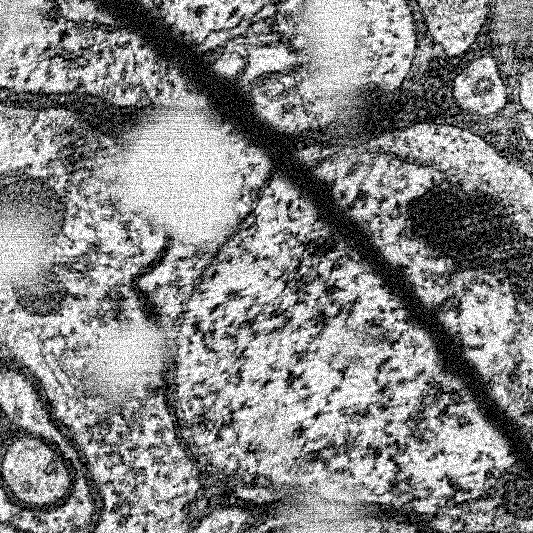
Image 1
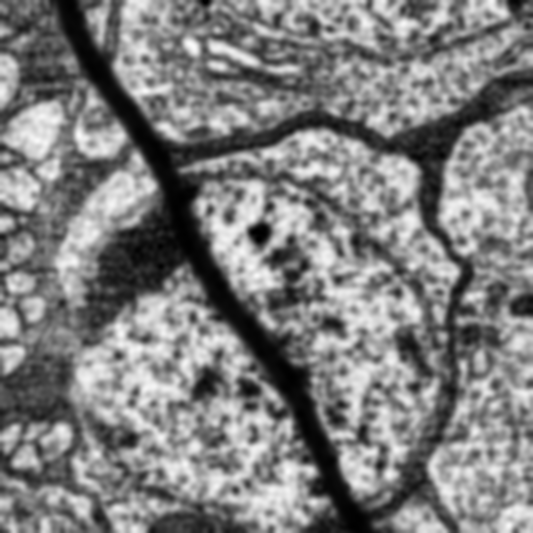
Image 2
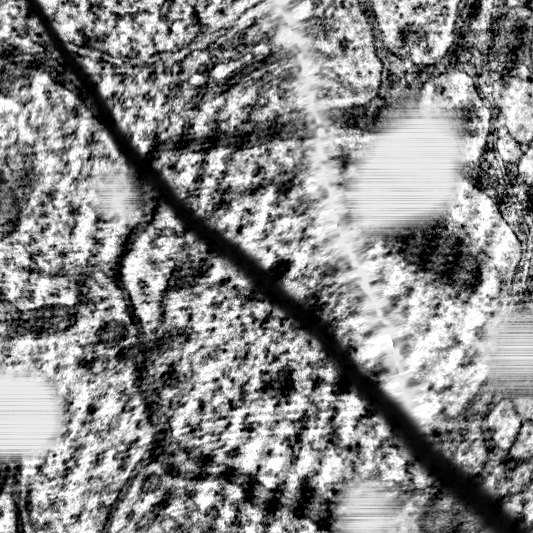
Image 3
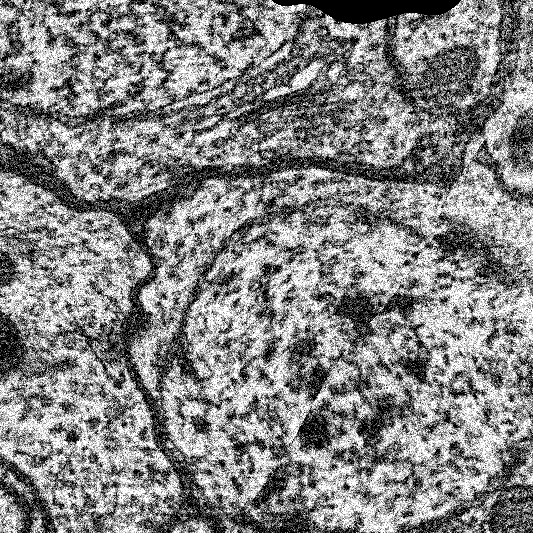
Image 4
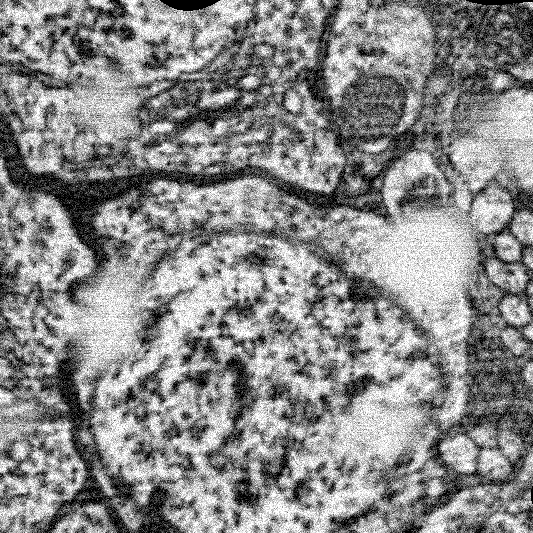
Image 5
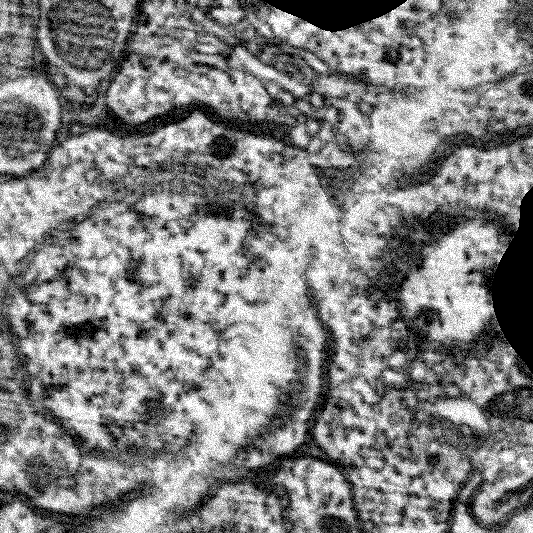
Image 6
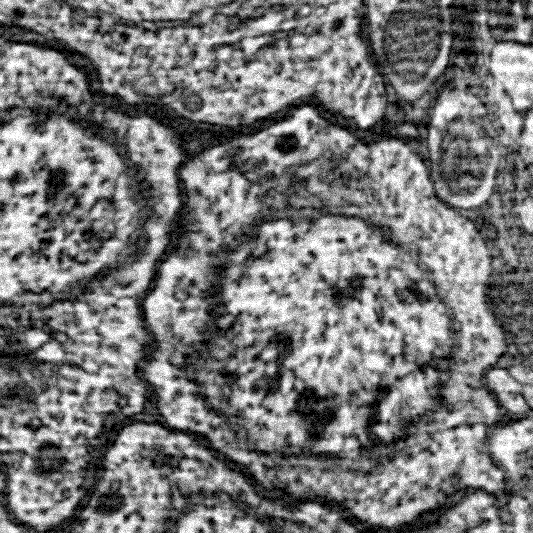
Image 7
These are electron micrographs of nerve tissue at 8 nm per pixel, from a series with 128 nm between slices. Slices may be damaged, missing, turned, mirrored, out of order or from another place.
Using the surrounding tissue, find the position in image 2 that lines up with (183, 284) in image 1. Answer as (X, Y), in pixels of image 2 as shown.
(431, 283)

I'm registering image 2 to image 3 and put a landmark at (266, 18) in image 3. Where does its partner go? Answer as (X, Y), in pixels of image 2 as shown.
(244, 31)

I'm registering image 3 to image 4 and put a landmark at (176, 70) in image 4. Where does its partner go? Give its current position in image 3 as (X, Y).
(159, 17)

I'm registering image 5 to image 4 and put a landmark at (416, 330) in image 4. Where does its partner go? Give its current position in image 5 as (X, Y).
(313, 405)

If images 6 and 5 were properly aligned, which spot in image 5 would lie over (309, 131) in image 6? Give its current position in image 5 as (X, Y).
(149, 145)

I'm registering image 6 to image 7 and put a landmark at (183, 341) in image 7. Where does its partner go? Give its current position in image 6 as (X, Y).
(283, 349)

